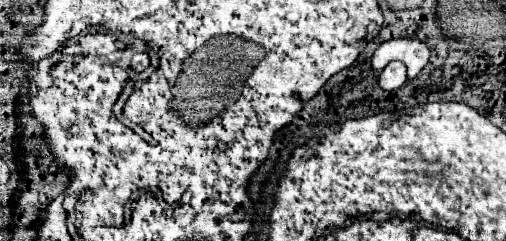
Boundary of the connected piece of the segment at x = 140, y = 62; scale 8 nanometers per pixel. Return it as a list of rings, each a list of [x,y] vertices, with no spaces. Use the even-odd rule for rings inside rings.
[[[134,52],[134,54],[130,56],[128,68],[134,70],[134,72],[142,72],[142,70],[148,68],[148,58],[150,58],[150,56],[148,56],[146,52]]]

